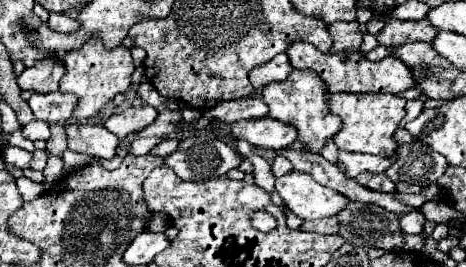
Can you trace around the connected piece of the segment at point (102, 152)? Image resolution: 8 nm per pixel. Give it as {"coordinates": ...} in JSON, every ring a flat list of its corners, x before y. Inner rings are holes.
{"coordinates":[[67,124,67,144,75,152,89,154,93,158,113,158,119,138,105,126,97,124]]}

